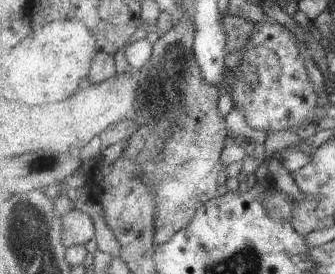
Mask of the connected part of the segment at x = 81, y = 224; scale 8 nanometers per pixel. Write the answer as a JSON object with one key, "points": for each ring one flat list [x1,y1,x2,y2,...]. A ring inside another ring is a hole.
{"points":[[74,208,63,217,63,242,67,248,85,246,96,239,96,225,88,213]]}

